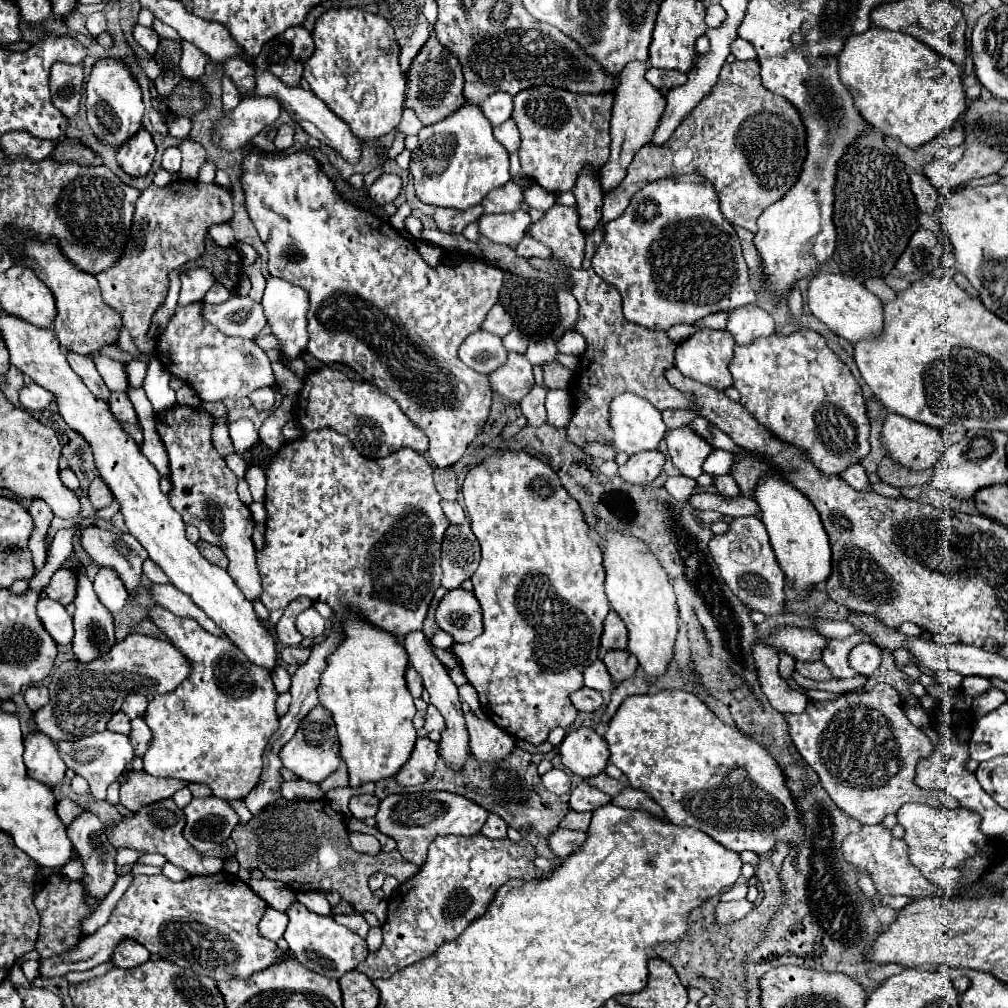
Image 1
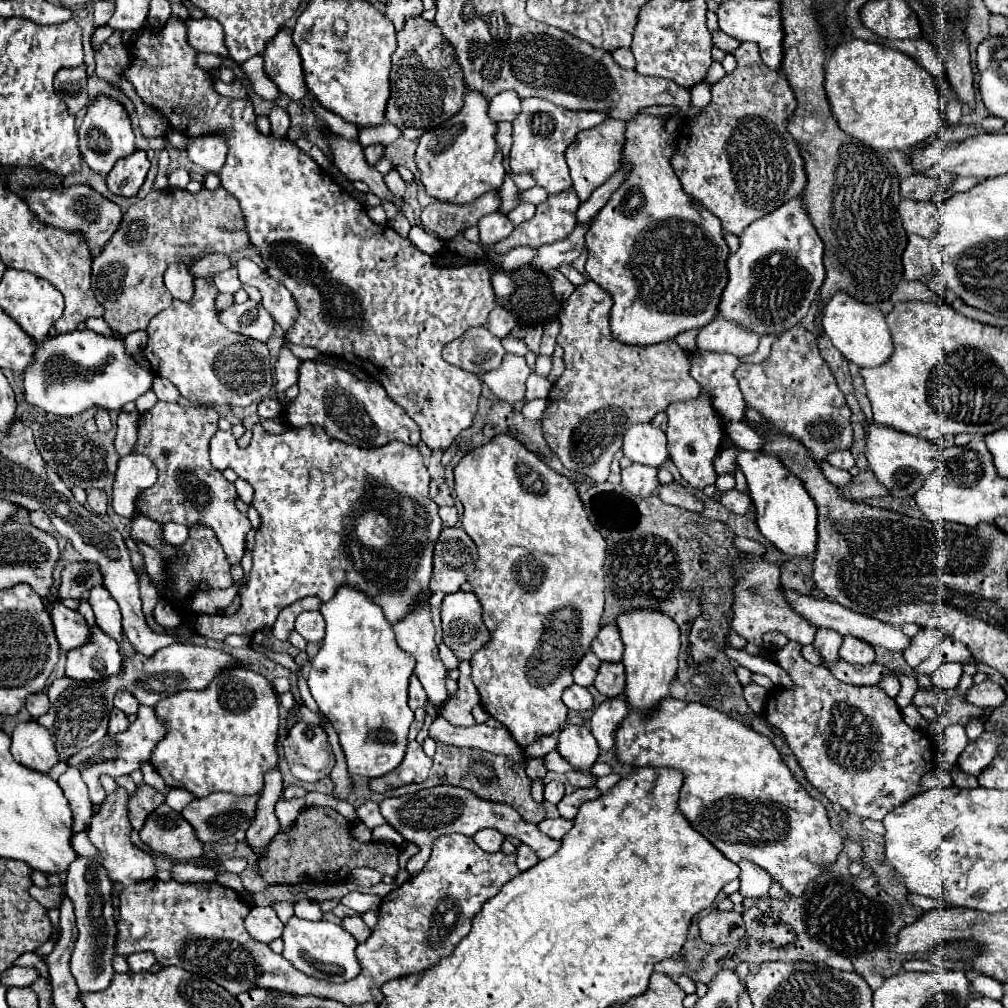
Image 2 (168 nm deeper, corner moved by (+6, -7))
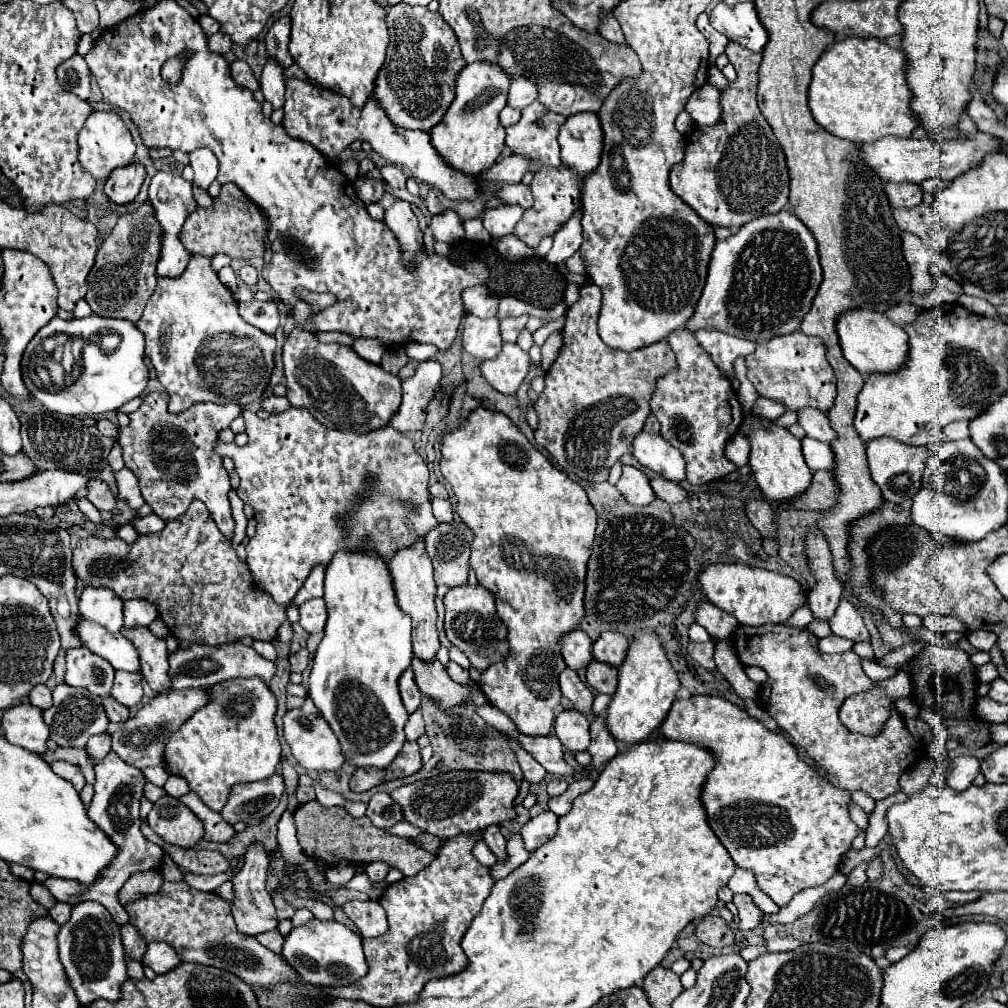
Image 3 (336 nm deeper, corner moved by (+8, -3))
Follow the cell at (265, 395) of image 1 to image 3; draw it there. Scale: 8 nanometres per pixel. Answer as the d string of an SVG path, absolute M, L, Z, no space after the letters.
M270 395L262 401L262 409L268 411L268 413L282 413L290 407L288 399L286 397L278 397L278 395Z

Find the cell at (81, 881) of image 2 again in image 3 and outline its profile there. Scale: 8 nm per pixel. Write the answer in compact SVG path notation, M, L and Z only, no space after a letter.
M84 901L72 909L70 921L62 925L58 933L58 953L68 981L82 1005L90 1005L96 999L120 999L120 985L128 979L124 947L118 925L108 917L108 911L100 903Z

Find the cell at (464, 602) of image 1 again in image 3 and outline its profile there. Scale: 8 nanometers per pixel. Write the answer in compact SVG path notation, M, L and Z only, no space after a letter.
M480 585L452 587L444 595L444 607L446 607L446 617L444 617L446 637L470 659L472 667L484 671L488 665L504 659L504 653L508 653L508 641L506 641L508 633L504 625L500 625L500 619L496 617L494 597L492 593L488 593L488 589Z

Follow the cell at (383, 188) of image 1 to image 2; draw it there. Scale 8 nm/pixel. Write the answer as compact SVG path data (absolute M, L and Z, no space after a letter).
M390 169L386 175L384 175L384 183L388 185L388 189L394 193L394 195L404 195L404 191L406 191L406 183L402 181L402 177L400 177L400 173L396 171L396 169Z

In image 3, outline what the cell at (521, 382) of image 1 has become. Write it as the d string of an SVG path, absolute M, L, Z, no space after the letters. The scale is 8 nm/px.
M504 343L496 359L480 365L486 381L504 395L516 395L530 365L530 355L518 347L518 343Z

